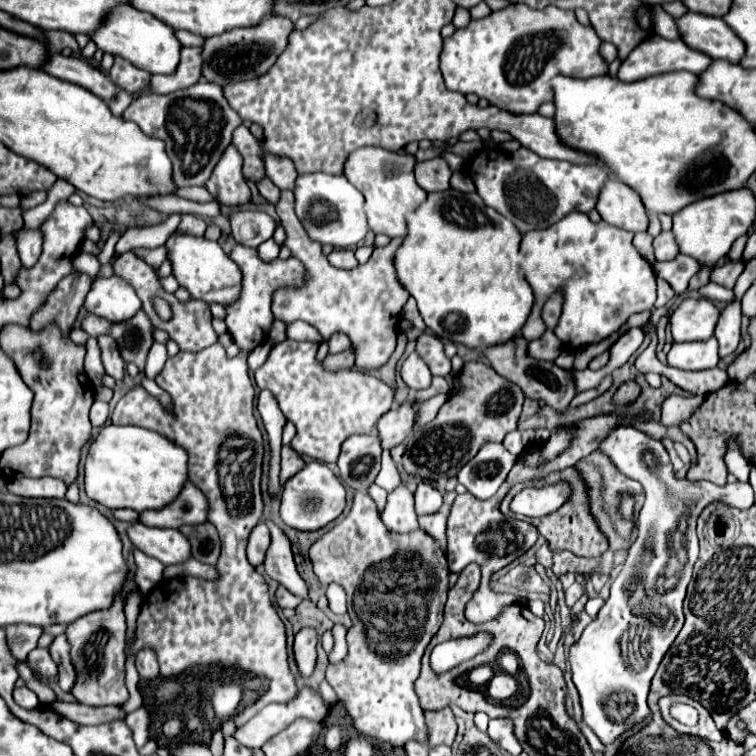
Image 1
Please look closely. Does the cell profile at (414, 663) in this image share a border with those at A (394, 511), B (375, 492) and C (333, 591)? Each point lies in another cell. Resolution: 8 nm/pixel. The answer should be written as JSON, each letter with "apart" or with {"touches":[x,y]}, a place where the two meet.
{"A":{"touches":[393,531]},"B":{"touches":[373,500]},"C":{"touches":[344,591]}}

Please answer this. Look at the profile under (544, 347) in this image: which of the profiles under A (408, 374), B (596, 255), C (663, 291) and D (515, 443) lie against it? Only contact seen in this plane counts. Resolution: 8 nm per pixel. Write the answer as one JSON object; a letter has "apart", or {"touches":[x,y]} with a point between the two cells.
{"A":"apart","B":{"touches":[558,339]},"C":"apart","D":"apart"}

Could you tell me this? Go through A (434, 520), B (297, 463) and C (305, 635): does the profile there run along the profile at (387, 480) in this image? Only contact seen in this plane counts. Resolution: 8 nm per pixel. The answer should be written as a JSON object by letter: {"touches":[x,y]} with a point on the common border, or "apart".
{"A":"apart","B":"apart","C":"apart"}

